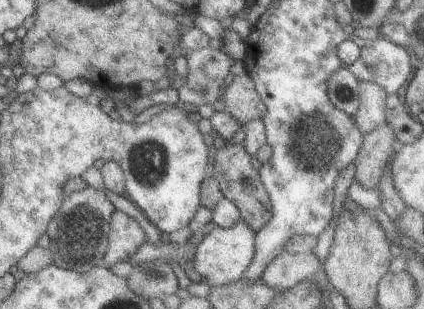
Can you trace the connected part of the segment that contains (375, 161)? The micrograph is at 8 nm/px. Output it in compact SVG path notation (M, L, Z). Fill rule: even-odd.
M385 123L362 135L362 142L353 159L353 181L364 188L375 188L382 169L401 145Z

